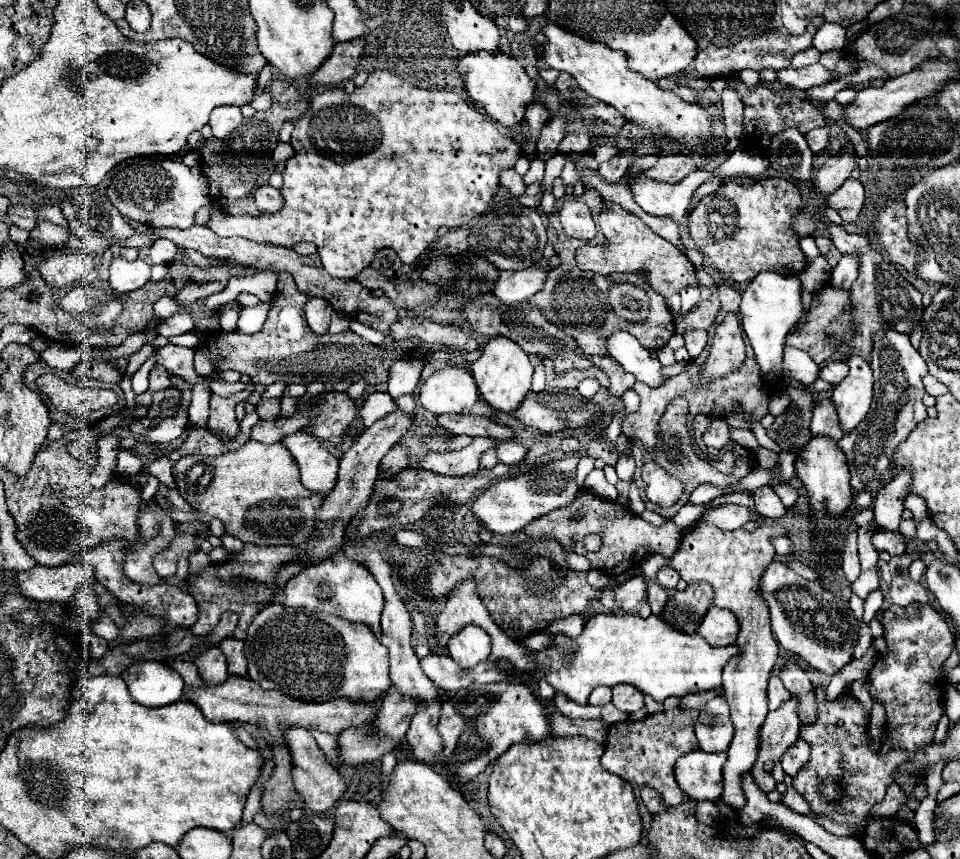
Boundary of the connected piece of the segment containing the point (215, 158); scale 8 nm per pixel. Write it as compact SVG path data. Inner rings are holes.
M276 79L270 83L270 95L272 95L272 107L268 111L260 111L254 117L240 123L238 129L234 129L224 141L220 139L208 139L204 147L200 149L202 161L204 161L204 173L210 181L210 193L214 205L226 207L232 215L260 215L254 203L254 191L260 189L260 185L268 185L270 175L274 173L274 159L272 151L278 143L278 133L286 119L298 119L306 109L306 99L290 85L286 79Z

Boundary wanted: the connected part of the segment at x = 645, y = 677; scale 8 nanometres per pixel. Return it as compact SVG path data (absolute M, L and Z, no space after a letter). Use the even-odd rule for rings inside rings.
M608 613L608 615L594 615L588 619L588 623L584 625L584 631L578 639L570 639L562 633L556 635L556 645L536 653L540 671L536 673L522 673L524 679L536 679L540 681L542 677L560 693L568 695L572 701L586 705L588 703L588 695L600 687L614 687L618 683L630 683L636 685L642 693L654 697L656 701L664 701L668 697L684 697L688 693L698 693L698 691L710 691L710 689L718 689L722 687L722 669L724 665L730 661L730 657L738 655L738 647L736 645L728 645L728 647L710 647L698 633L682 633L676 631L672 627L668 627L660 617L650 615L648 619L642 619L638 615L616 615L616 613Z

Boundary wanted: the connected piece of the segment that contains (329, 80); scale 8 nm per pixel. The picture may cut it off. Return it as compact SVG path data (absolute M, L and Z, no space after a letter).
M348 41L348 45L336 43L330 57L310 77L312 85L342 85L356 75L358 63L364 53L364 41Z

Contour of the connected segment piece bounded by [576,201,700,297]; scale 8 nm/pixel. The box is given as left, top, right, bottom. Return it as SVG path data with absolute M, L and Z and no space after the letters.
M612 201L602 203L598 225L606 237L606 245L596 245L596 247L584 245L576 249L576 263L580 269L594 271L604 277L610 277L614 273L640 273L644 275L648 285L664 297L680 293L680 289L686 285L700 287L696 279L696 269L688 261L688 257L680 253L672 243L656 235L642 219L622 209L618 203Z

